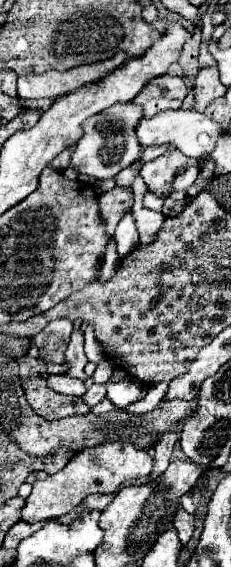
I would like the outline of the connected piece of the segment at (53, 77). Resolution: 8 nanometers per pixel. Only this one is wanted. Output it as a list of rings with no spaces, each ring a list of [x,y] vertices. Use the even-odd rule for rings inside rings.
[[[119,51],[107,61],[73,67],[69,71],[49,71],[43,75],[21,75],[17,81],[17,95],[21,99],[39,99],[39,97],[61,97],[87,83],[93,83],[105,77],[109,71],[125,63],[127,55]]]

